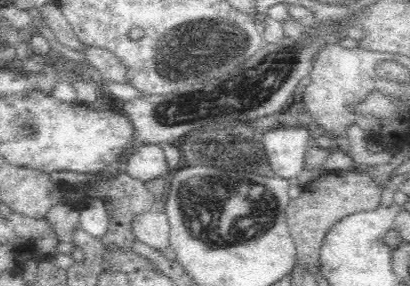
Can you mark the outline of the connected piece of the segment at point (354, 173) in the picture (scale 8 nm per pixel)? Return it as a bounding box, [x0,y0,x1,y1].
[288,170,382,268]

